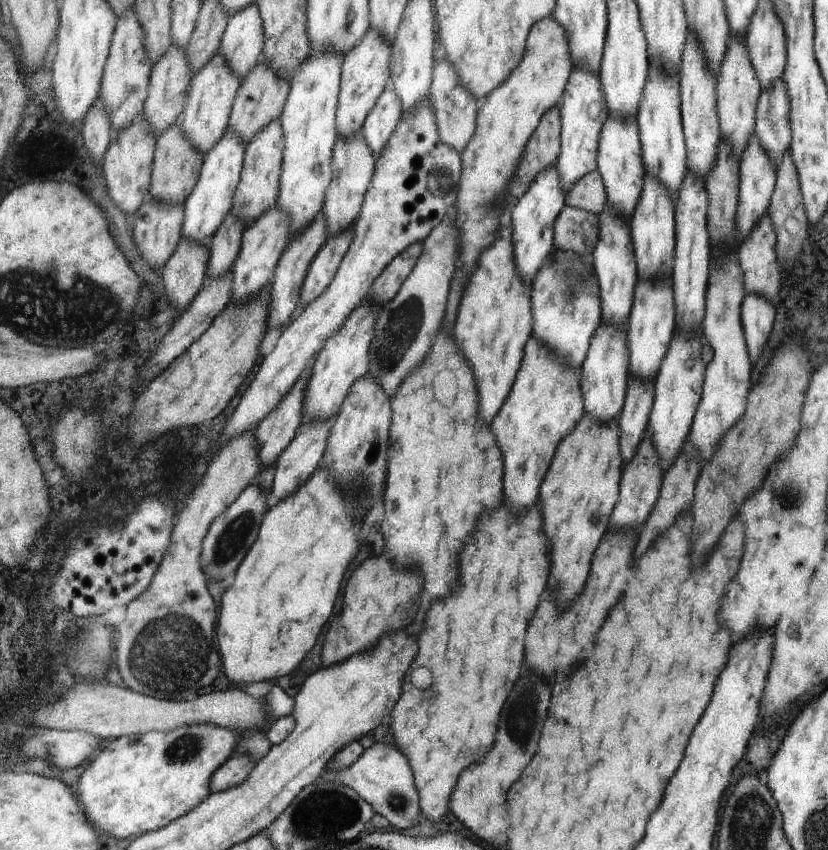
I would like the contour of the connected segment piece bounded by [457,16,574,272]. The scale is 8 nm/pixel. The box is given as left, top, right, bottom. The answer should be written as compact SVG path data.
M552 16L538 20L534 32L530 32L530 44L526 44L522 64L514 68L514 76L510 76L502 88L494 88L494 92L486 96L486 102L480 108L480 118L477 118L476 132L460 154L462 176L457 202L458 212L462 212L462 236L466 236L462 258L470 272L480 252L490 246L494 238L490 230L498 228L498 208L492 208L492 200L496 202L496 198L502 196L542 115L562 101L574 67L570 44L564 34L565 30Z

